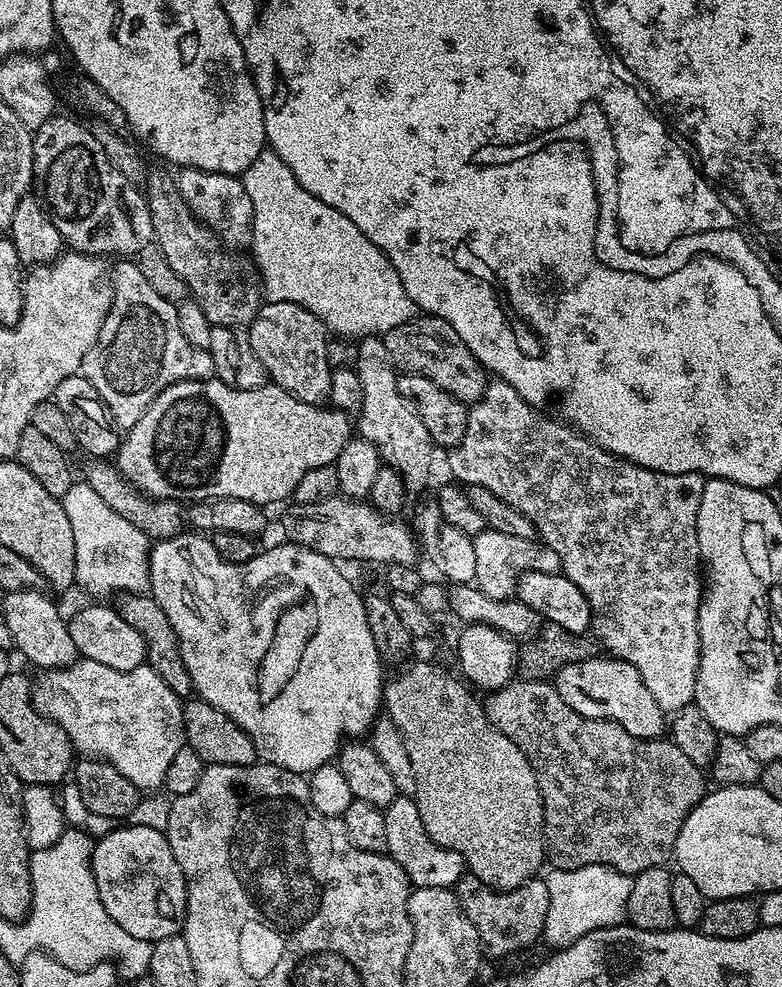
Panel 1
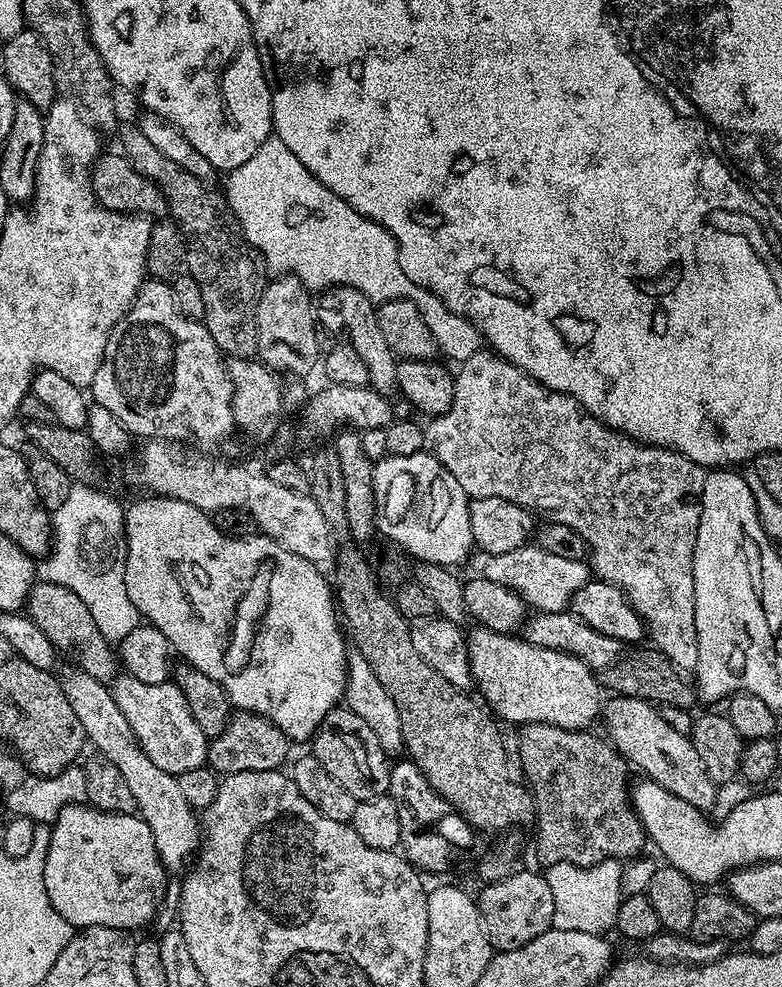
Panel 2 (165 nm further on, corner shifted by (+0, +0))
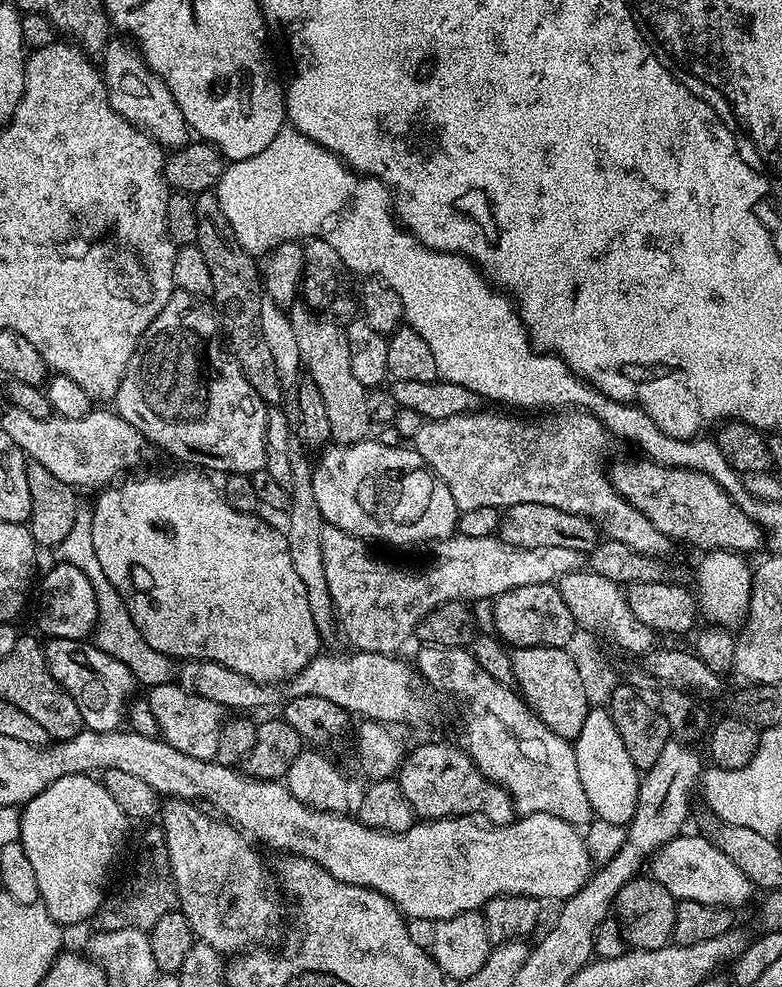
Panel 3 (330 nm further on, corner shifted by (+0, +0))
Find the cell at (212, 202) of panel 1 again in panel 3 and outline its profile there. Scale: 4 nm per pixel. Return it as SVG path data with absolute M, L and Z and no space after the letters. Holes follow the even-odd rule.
M109 39L102 53L102 75L110 106L114 106L126 122L150 134L150 138L157 140L161 148L175 150L184 147L189 143L190 129L186 118L182 118L182 110L178 110L178 102L174 102L174 94L170 94L161 76L148 69L135 43L124 40Z

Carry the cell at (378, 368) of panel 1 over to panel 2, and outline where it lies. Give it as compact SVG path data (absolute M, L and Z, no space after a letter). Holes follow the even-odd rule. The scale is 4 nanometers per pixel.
M337 284L335 288L325 288L319 296L319 323L344 332L347 343L352 344L354 350L358 350L358 355L362 357L362 362L366 362L369 385L377 388L379 392L391 393L396 388L398 358L392 353L390 346L386 346L386 334L382 334L382 330L378 327L377 305L369 296L362 294L362 290L354 290L354 286L345 284Z

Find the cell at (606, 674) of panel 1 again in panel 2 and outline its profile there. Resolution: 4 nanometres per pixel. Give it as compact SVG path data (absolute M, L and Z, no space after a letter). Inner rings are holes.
M629 696L611 697L612 701L602 708L602 721L607 739L611 741L617 752L629 765L641 768L643 775L653 780L659 788L670 790L690 806L701 810L712 810L716 807L717 784L706 774L706 766L702 758L698 758L698 750L694 750L691 739L679 732L676 724L667 724L663 713L657 705L646 700Z

